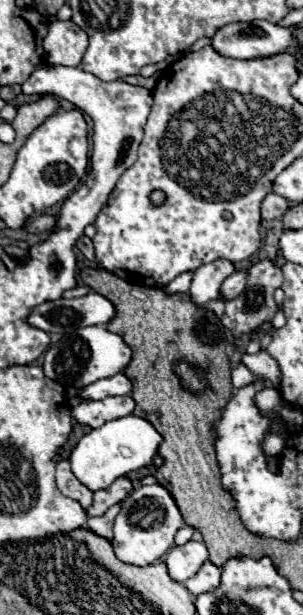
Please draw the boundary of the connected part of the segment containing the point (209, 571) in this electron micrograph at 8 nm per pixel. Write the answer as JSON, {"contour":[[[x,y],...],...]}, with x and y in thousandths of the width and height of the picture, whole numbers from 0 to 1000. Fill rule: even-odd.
{"contour":[[[677,911],[657,930],[611,946],[611,956],[644,969],[670,963],[696,963],[723,953],[723,940],[729,940],[729,924],[710,920],[696,911]]]}

